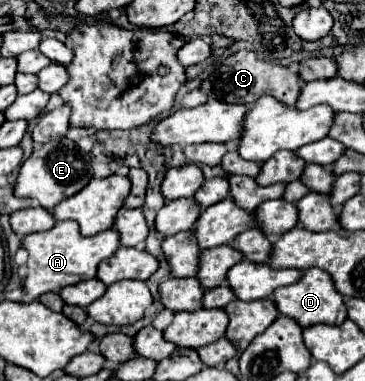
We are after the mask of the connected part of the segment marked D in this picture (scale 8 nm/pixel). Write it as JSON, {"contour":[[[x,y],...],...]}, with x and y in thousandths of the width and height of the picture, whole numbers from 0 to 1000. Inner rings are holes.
{"contour":[[[844,706],[833,711],[833,727],[789,753],[767,753],[745,769],[745,785],[756,785],[756,801],[767,811],[767,827],[805,832],[827,858],[849,858],[866,848],[904,848],[904,853],[937,853],[953,837],[942,774],[932,774],[915,759],[915,738],[904,717],[888,706]]]}

